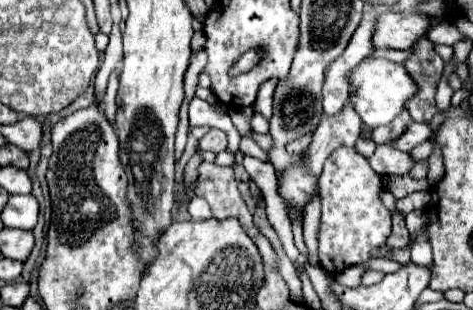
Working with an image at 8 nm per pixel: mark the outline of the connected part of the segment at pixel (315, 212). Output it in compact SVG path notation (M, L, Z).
M319 197L313 199L313 203L307 205L305 211L305 219L303 219L303 237L305 237L305 245L309 249L309 261L311 265L319 265L315 263L315 231L319 229Z

